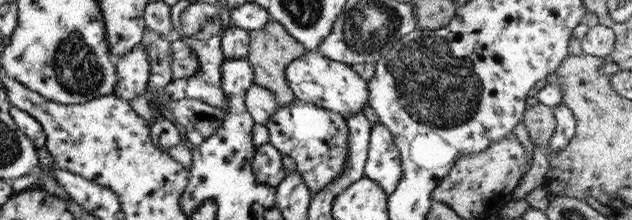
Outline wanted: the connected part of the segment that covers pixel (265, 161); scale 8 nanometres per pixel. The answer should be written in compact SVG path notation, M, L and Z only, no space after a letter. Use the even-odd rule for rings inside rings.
M269 142L257 146L252 158L252 173L260 185L278 186L286 176L282 152Z

